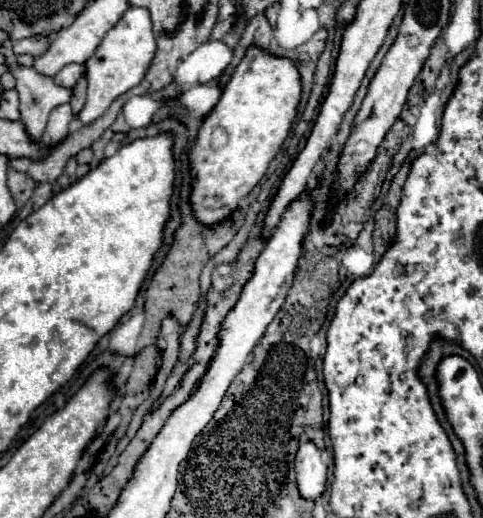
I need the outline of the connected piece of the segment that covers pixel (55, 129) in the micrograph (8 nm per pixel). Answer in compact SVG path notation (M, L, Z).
M62 104L62 106L54 108L52 114L50 114L50 120L48 120L48 126L44 130L42 142L46 146L56 146L58 142L62 142L62 138L66 138L66 134L68 134L70 122L72 122L70 104Z

